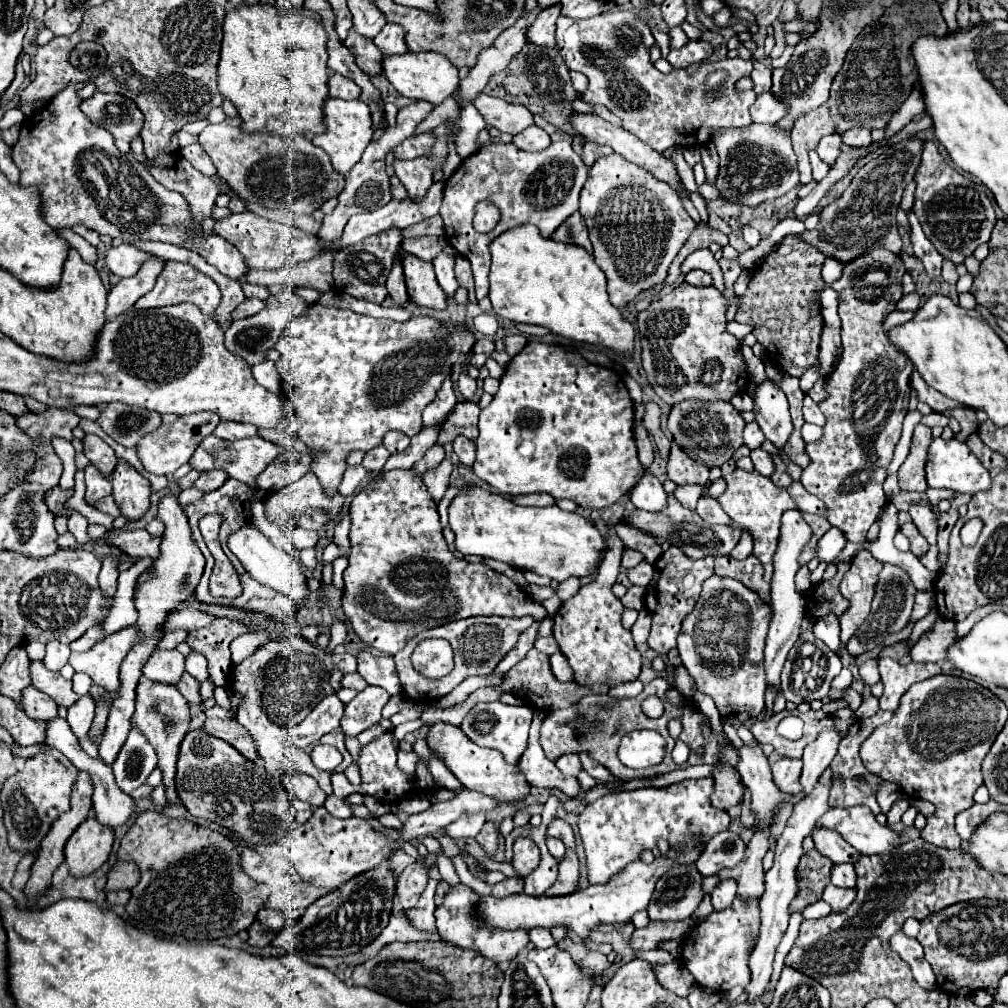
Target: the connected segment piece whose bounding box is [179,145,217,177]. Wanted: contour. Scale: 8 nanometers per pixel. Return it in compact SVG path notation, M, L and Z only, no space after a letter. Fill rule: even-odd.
M187 145L187 147L181 147L179 153L181 153L195 169L199 169L201 173L205 173L207 177L217 175L217 171L215 171L215 167L213 167L209 155L203 151L201 145Z

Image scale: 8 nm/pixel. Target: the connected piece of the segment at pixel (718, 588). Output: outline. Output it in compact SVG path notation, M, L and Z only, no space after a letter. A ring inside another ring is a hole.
M711 575L703 583L697 607L683 621L677 651L697 691L709 695L719 715L743 725L765 711L765 663L763 647L771 621L769 605L737 579Z

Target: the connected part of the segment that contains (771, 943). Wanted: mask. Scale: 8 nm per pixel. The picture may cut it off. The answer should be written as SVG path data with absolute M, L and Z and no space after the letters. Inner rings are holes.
M817 783L815 791L811 791L811 795L807 795L807 799L801 799L795 805L793 815L789 817L783 835L777 839L775 863L769 871L765 871L765 893L761 897L761 935L759 935L759 941L757 941L753 953L751 953L751 959L749 959L751 983L745 989L749 993L749 1001L759 997L765 991L765 987L771 979L773 957L775 957L775 951L777 951L777 945L779 945L781 937L785 935L787 921L789 921L789 903L793 901L795 891L797 891L795 871L797 871L797 865L799 865L799 859L801 859L801 843L811 833L811 829L815 827L815 821L819 819L819 815L823 815L829 809L827 797L829 797L829 785Z

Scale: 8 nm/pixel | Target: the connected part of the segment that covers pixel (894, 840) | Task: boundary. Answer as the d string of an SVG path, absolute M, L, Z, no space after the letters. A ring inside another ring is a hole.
M867 807L829 809L817 825L831 827L861 855L885 855L901 845L901 833L875 821Z

